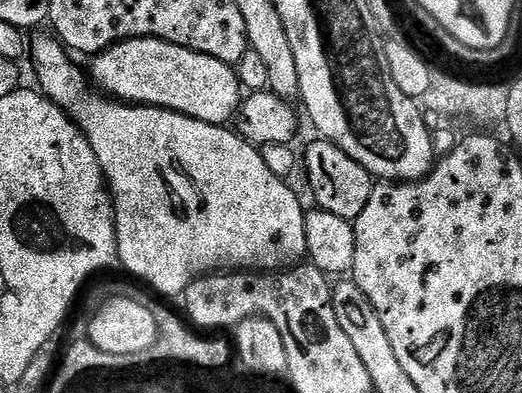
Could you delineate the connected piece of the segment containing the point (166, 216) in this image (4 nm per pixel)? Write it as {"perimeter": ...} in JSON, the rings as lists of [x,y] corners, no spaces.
{"perimeter":[[[49,35],[49,37],[40,37],[31,42],[30,45],[30,62],[36,68],[36,81],[35,84],[38,86],[39,92],[43,93],[45,97],[50,98],[56,106],[64,110],[68,114],[68,118],[78,126],[83,133],[86,135],[86,139],[90,143],[90,147],[94,147],[94,155],[98,155],[98,163],[102,167],[104,172],[104,180],[108,182],[108,192],[112,195],[112,210],[116,216],[116,255],[119,261],[119,264],[124,264],[130,272],[133,273],[136,277],[141,277],[148,285],[153,285],[158,292],[161,293],[164,297],[176,297],[179,298],[183,294],[184,290],[192,284],[194,278],[203,277],[205,275],[211,274],[213,271],[287,271],[303,262],[308,255],[308,248],[306,247],[306,219],[304,214],[306,212],[306,205],[303,205],[300,202],[300,197],[291,189],[289,182],[282,178],[279,178],[278,175],[274,175],[273,171],[270,171],[266,167],[266,163],[263,162],[262,155],[260,154],[260,149],[257,146],[252,145],[249,141],[245,141],[243,137],[240,136],[239,132],[233,131],[231,133],[231,128],[225,127],[223,125],[207,125],[202,123],[198,119],[193,117],[187,117],[181,113],[175,113],[169,109],[156,109],[153,105],[134,105],[131,103],[125,103],[122,101],[115,100],[107,95],[101,95],[99,92],[94,91],[93,86],[90,84],[89,78],[86,76],[85,70],[84,73],[75,65],[73,54],[69,52],[65,45],[57,39],[55,36]]]}

